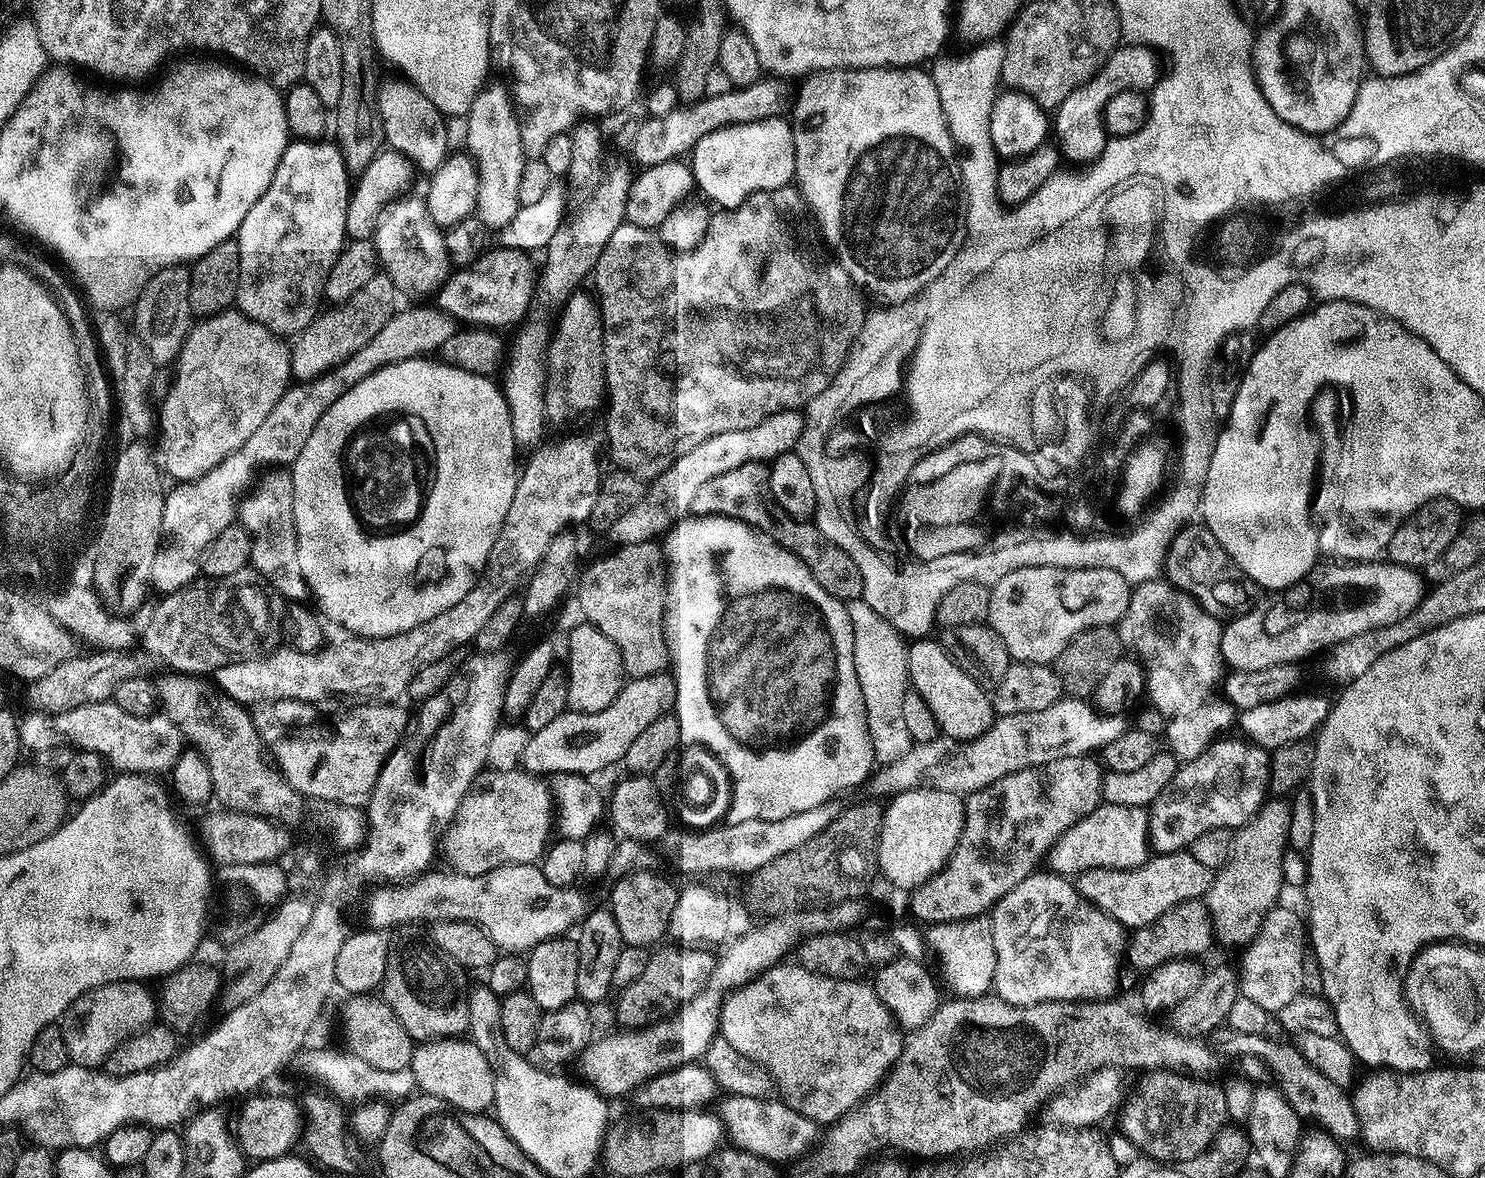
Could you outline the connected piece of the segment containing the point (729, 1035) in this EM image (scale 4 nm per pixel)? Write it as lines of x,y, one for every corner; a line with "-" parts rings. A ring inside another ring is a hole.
781,962
774,968
767,968
763,974
755,976
749,984
743,984
740,988
729,992
720,1008
720,1027
718,1032
719,1035
726,1038
726,1042
730,1042
730,1046
734,1046
734,1050
746,1054
746,1058
758,1062
772,1075
779,1095
783,1097
789,1106
801,1112
806,1118
816,1121
817,1125
828,1126
842,1119
852,1109
859,1108
865,1100
869,1099
883,1085
888,1073
900,1060
900,1055
906,1043
906,1036
900,1025
896,1023
895,1018
890,1014
890,1010
886,1010
882,998
878,998
875,987
871,983
864,984
865,981
863,979
839,980
838,978
830,978
829,976
823,976
817,972
801,968
799,963
788,963

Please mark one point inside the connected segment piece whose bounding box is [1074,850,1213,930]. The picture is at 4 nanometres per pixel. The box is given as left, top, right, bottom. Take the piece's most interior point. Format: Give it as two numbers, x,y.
1140,897

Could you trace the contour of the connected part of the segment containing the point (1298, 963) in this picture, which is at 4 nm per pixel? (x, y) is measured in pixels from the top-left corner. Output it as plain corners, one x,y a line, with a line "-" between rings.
1277,906
1265,918
1260,933
1243,949
1244,957
1238,967
1240,996
1262,1006
1269,1014
1278,1014
1305,987
1304,962
1306,959
1306,924
1296,912

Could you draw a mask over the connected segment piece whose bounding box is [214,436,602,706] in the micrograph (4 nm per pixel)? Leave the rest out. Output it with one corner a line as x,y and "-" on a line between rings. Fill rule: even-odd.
568,436
565,440
560,440
557,444
545,443
543,446
535,449
531,453
532,461
528,465
523,465
522,471
520,472
520,481
518,486
514,490
514,502
510,502
510,514
506,514
506,522
502,526
502,530
498,534
498,538
494,542
494,546
490,550
490,558
488,559
488,566
484,569
479,580
476,581
470,594
466,594
466,598
462,598
462,602
458,602
450,610
444,610
442,614
438,614
438,618
430,618
430,622
422,622
422,626
414,626
414,630
406,630
402,634
394,634
393,636
387,636
386,638
374,638
373,640
365,640
363,638
348,638
345,644
340,644
337,648
325,647
323,650
312,653
302,653
296,648
291,646
280,646
276,648
266,656
257,658
257,660
250,660
244,662
238,662
237,664
222,666
214,673
214,679
216,684
220,687
219,691
223,695
227,696
229,700
235,700
237,704
245,706
259,706
262,704
273,704
279,700
297,700
303,704
315,704
317,706
323,706
327,700
341,700
342,703
348,704
344,706
359,706
361,704
391,704
399,701
401,697
407,693
410,682
414,678
414,674
418,674
418,670
422,670
425,666
430,666
430,662
438,662
442,658
446,658
452,652
457,652
463,649
462,646
468,644
471,645
475,641
478,630
482,630
482,626
486,626
490,622
490,618
494,618
494,614
499,608
503,608
509,600
513,599
517,595
516,591
521,588
522,585
533,575
536,568
539,567
540,563
544,560
544,556
547,554
548,547
554,538
559,535
560,532
569,531
573,526
572,524
580,524
591,517
592,511
594,510
594,498
598,494
600,489
600,482
602,479
602,471
600,472
600,464
596,461
596,448
587,440
584,436

